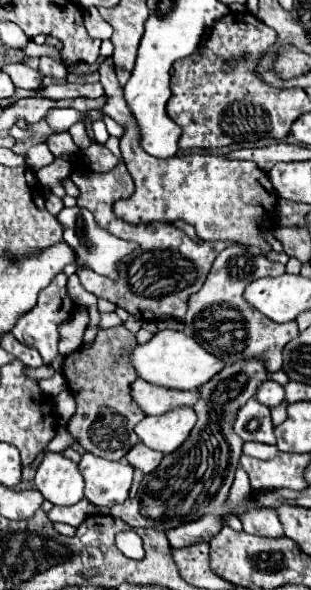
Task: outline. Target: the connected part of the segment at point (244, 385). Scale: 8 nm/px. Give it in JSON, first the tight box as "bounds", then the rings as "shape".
{"bounds":[109,359,267,531],"shape":[[[249,359],[245,363],[235,363],[235,365],[223,367],[213,379],[203,383],[197,389],[199,401],[193,407],[195,413],[197,413],[197,423],[195,423],[189,439],[179,449],[175,449],[173,453],[163,455],[159,467],[143,477],[141,485],[139,485],[139,491],[137,491],[137,497],[127,499],[121,505],[113,505],[109,509],[111,515],[123,519],[131,527],[153,527],[153,529],[159,529],[159,531],[167,531],[167,529],[179,527],[181,523],[189,523],[193,519],[199,519],[201,515],[207,515],[209,511],[223,505],[225,499],[227,499],[229,487],[233,483],[235,469],[239,465],[241,445],[243,445],[243,441],[233,431],[233,423],[235,423],[239,407],[243,407],[253,397],[253,391],[257,389],[257,383],[261,383],[261,379],[267,379],[265,369],[261,367],[261,361],[259,359]]]}

